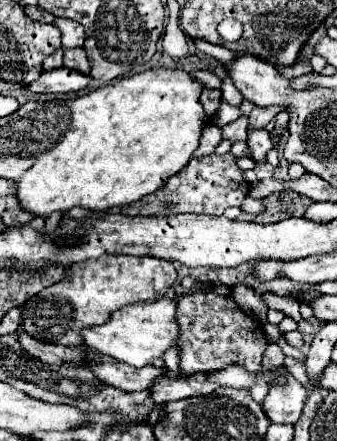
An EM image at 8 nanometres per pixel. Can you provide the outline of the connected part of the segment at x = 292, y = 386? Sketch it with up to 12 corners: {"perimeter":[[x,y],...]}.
{"perimeter":[[292,380],[270,386],[262,406],[272,422],[302,416],[306,388]]}

